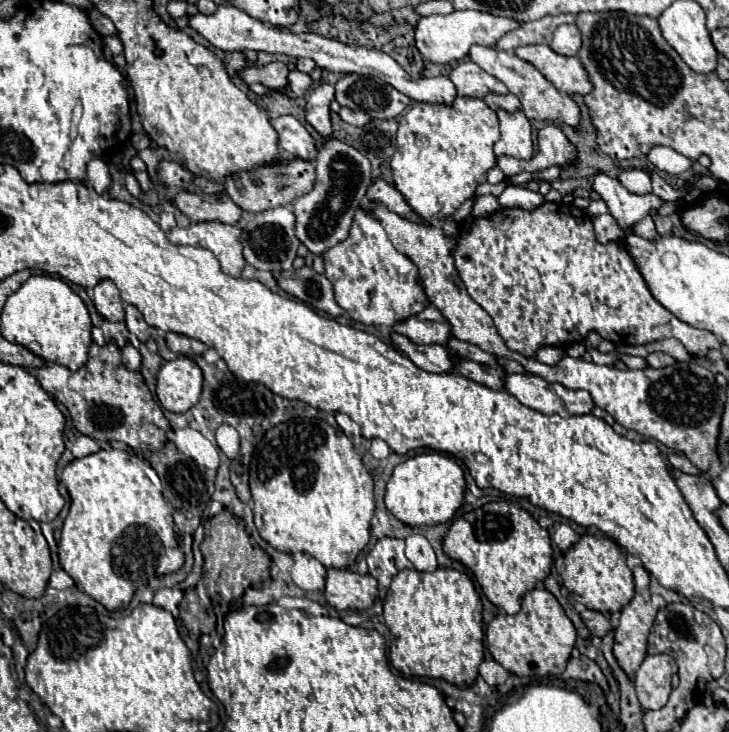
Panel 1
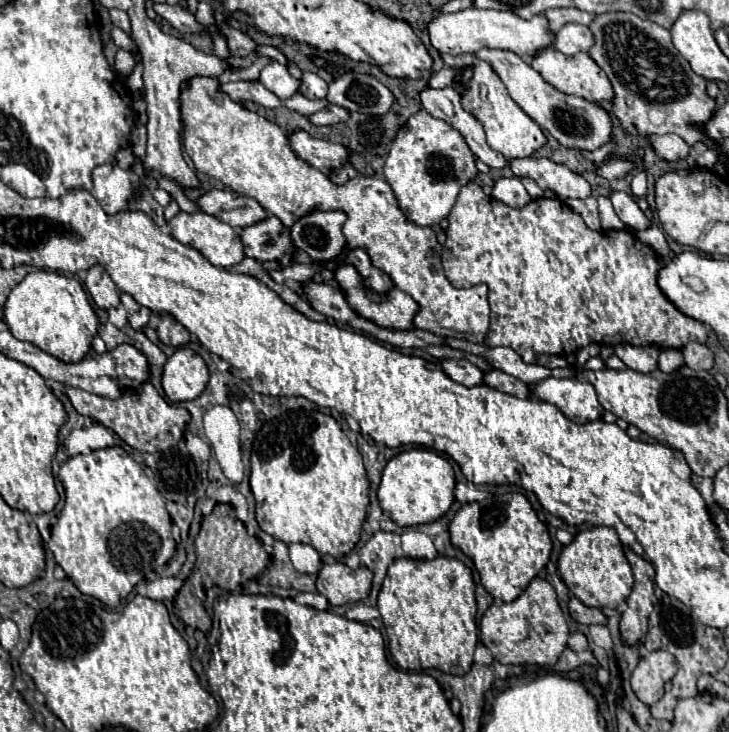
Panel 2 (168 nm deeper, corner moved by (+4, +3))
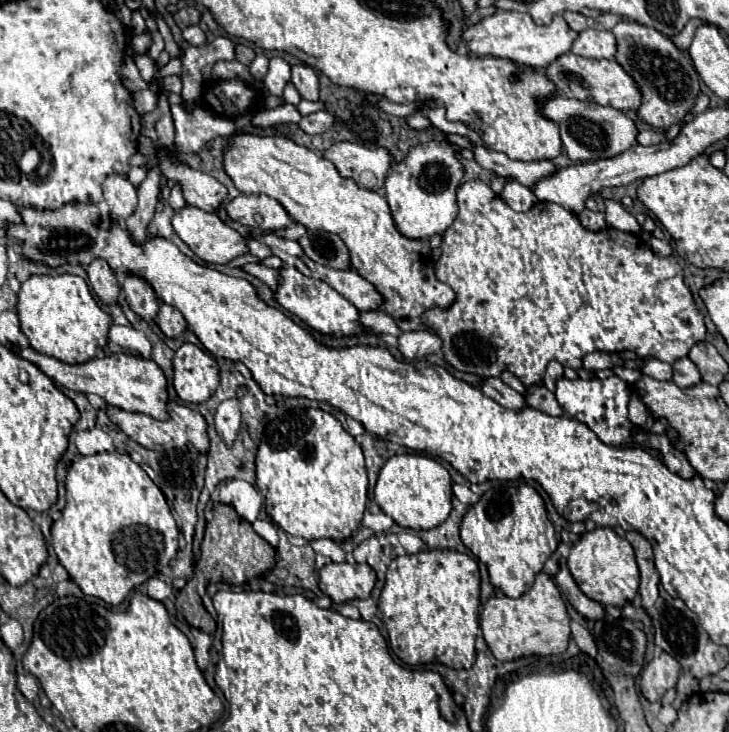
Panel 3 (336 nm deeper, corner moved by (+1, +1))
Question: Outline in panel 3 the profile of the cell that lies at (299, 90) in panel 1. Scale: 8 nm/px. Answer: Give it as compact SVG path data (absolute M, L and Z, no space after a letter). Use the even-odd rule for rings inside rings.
M273 57L269 61L269 71L267 71L265 79L263 79L263 85L267 87L267 91L271 95L281 97L283 87L287 85L287 81L289 81L289 63L283 61L281 57Z

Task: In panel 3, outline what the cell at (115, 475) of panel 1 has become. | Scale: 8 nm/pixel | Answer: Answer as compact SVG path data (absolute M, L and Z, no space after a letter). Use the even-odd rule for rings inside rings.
M113 451L81 457L69 467L65 485L67 505L61 519L51 525L51 545L59 557L59 563L67 569L85 595L99 597L109 605L119 605L133 587L145 583L153 575L159 575L161 569L167 567L167 563L177 555L179 529L171 509L159 487L127 453Z

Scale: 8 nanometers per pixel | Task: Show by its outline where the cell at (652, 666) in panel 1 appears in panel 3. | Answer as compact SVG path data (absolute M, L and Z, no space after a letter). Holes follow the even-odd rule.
M657 651L653 661L641 673L641 693L649 701L661 701L667 689L675 687L681 675L681 665L665 651Z

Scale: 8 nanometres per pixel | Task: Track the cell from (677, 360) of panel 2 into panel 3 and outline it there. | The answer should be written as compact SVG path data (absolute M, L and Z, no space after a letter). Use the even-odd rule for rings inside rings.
M683 357L673 363L673 381L675 381L675 385L685 389L685 387L693 387L693 385L701 383L701 375L699 375L697 367L691 363L691 359Z

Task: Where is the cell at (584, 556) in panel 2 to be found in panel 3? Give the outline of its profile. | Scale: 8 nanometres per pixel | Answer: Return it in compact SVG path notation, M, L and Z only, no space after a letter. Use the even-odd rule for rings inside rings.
M597 527L585 535L577 543L573 543L571 553L567 557L569 571L577 583L577 587L593 601L601 605L623 607L633 601L639 589L639 569L635 561L635 551L631 543L617 535L609 527Z

